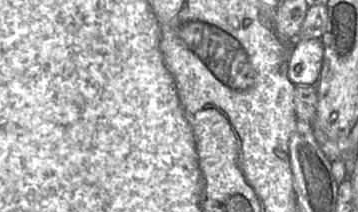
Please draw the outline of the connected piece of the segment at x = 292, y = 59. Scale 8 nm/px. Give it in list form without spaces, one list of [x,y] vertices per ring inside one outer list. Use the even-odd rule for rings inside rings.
[[[320,39],[294,40],[288,61],[288,77],[298,85],[315,86],[320,78],[324,48]]]

